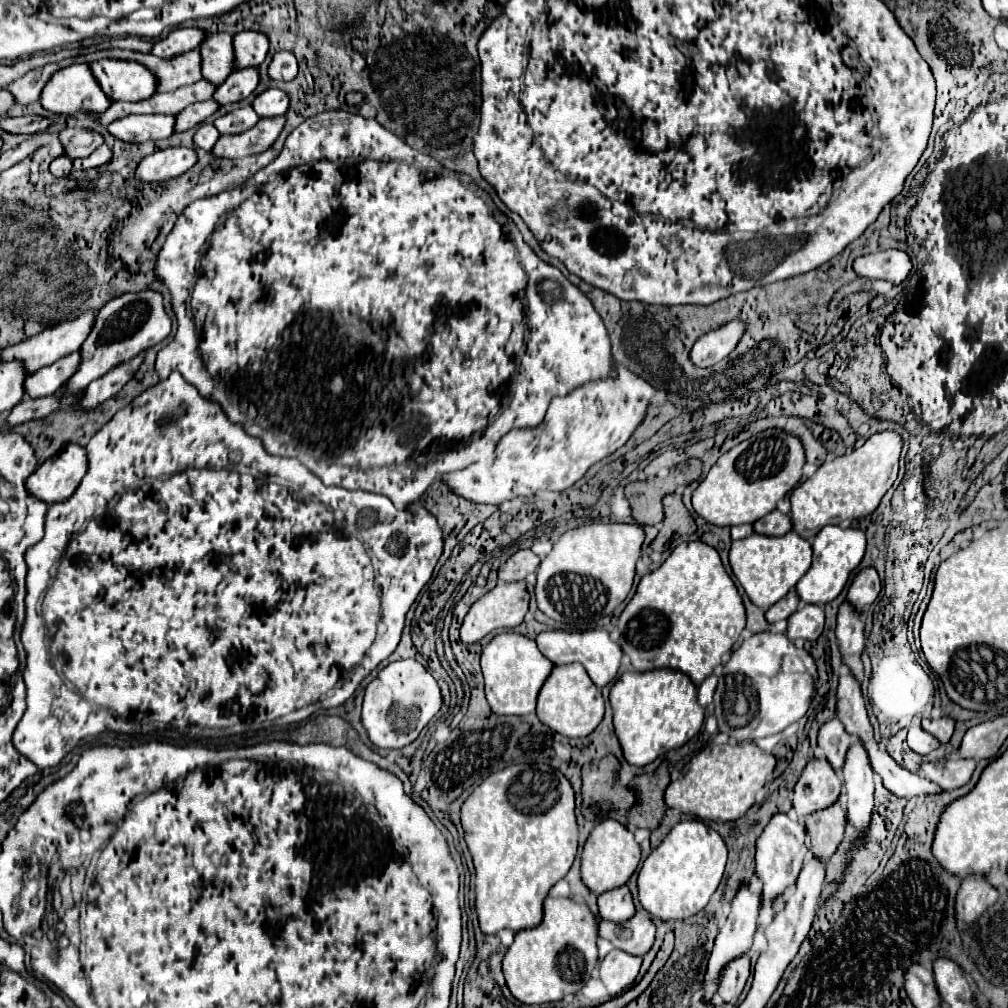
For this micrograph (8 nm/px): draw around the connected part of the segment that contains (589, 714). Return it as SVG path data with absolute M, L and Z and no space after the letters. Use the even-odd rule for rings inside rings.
M580 664L554 666L550 678L544 682L538 694L538 718L558 734L568 738L584 738L596 730L604 718L604 698L600 688L592 684L590 676Z

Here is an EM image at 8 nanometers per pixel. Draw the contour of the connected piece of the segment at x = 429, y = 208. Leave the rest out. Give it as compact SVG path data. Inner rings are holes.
M330 110L330 112L324 112L324 114L316 114L316 116L312 116L312 118L308 118L308 120L304 120L304 122L302 122L302 124L300 124L300 126L298 126L298 128L296 128L296 130L294 130L294 132L292 132L292 134L290 134L290 136L288 136L288 138L286 138L286 144L284 144L284 148L282 148L282 152L280 152L280 156L278 156L278 158L276 158L276 160L274 160L274 162L270 162L270 164L268 164L268 168L264 168L264 170L260 170L260 172L258 172L258 176L256 176L256 174L254 174L254 176L252 176L252 178L250 178L250 180L246 180L246 182L244 182L244 184L240 184L240 188L236 188L236 190L224 190L224 192L220 192L220 194L216 194L216 196L210 196L210 198L202 198L202 200L196 200L196 202L192 202L192 204L190 204L190 206L188 206L188 208L186 208L186 210L184 210L184 212L182 212L182 216L180 216L180 218L178 218L178 222L176 222L176 224L174 224L174 230L172 230L172 232L170 232L170 234L168 234L168 238L166 238L166 244L164 244L164 246L162 246L162 250L160 250L160 256L158 256L158 262L156 262L156 274L158 274L158 276L160 276L160 280L162 280L162 282L164 282L164 284L166 284L166 286L168 286L168 290L170 290L170 294L172 294L172 304L174 304L174 312L176 312L176 316L178 316L178 332L176 332L176 336L174 336L174 340L172 340L172 342L170 342L170 344L168 344L168 346L164 346L164 348L162 348L162 350L160 350L160 352L158 352L158 358L156 358L156 372L158 372L158 376L160 376L160 378L168 378L168 376L170 376L170 372L172 372L172 370L178 370L178 372L180 372L180 374L182 374L182 376L184 376L184 378L186 378L186 380L188 380L188 382L190 382L190 384L194 384L194 386L196 386L196 388L198 388L198 392L200 392L200 394L202 394L202 396L210 396L210 398L212 398L212 400L216 400L216 402L218 402L218 404L220 404L220 406L222 406L222 394L224 394L224 392L226 392L226 390L224 390L224 388L216 388L216 382L218 382L218 384L220 384L220 386L230 386L230 390L228 390L228 392L236 392L236 394L234 394L234 396L232 396L232 404L236 404L236 406L234 406L234 408L224 408L224 412L226 412L226 414L228 414L228 416L230 416L230 420L232 420L232 422L238 422L238 424L242 424L242 426L244 426L244 430L246 430L246 432L248 432L248 434L252 434L252 436L256 436L256 438L260 438L260 440L262 440L262 442L264 442L264 448L266 448L266 452L268 452L268 454L274 454L274 456L286 456L286 458L298 458L298 460L302 460L302 462L304 462L304 466L306 466L306 468L308 468L308 470L310 470L310 472L314 472L314 474L316 474L316 476L318 476L318 478L320 478L320 480L322 480L322 482L324 482L324 484L326 484L326 486L332 486L332 484L336 484L336 486L344 486L344 488L348 488L348 490L364 490L364 492L372 492L372 494L384 494L384 496L388 496L388 498L390 498L390 500L392 500L392 502L394 502L394 504L396 504L396 506L398 506L398 508L404 508L404 506L406 506L406 504L412 504L412 502L416 502L416 500L418 500L418 498L420 498L420 496L422 496L422 494L424 494L424 492L426 492L426 488L428 488L428 486L430 486L430 484L432 484L432 482L434 482L434 480L436 480L436 478L440 478L440 476L442 476L442 474L446 474L446 472L456 472L456 470L464 470L464 468L466 468L466 466L468 466L468 464L472 464L472 462L476 462L476 458L478 458L478 454L482 454L482 452L488 452L488 450L492 450L492 448L494 448L494 446L496 446L496 442L498 442L498 440L500 440L500 438L502 438L502 436L504 436L504 434L506 434L506 432L510 432L510 430L512 430L512 428L524 428L524 426L538 426L538 424L540 424L540 422L542 422L542 418L544 418L544 414L546 414L546 408L548 408L548 404L550 404L550 400L552 400L552 398L554 398L554 396L564 396L564 394L568 394L568 392L570 392L570 390L574 390L574 388L576 388L576 386L580 386L580 384L584 384L584 382L590 382L590 380L596 380L596 378L606 378L606 376L612 376L612 374L614 374L614 368L612 368L612 352L610 352L610 340L608 340L608 332L606 332L606 328L604 328L604 324L602 324L602 318L600 318L600 316L598 316L598 314L596 314L596 310L594 310L594 306L592 306L592 304L590 304L590 300L588 300L588 298L586 298L586 296L584 296L584 294L582 294L582 292L580 292L580 290L578 290L578 288L576 288L576 286L574 286L574 284L570 284L570 282L568 282L568 280L566 280L566 276L564 276L564 274L562 274L562 272L560 272L560 270L558 270L558 268L554 268L554 266L550 266L550 264L546 264L546 262L542 262L542 260L540 260L540 258L538 258L538 256L536 256L536 254L534 254L534 252L532 252L532 248L530 248L530 246L528 246L528 244L524 244L524 240L518 240L518 242L516 242L516 246L514 246L514 244L512 244L512 236L510 236L510 230L508 230L508 226L506 226L506 224L508 224L508 222L510 222L510 218L508 218L508 216L506 216L506 214L502 214L502 212L500 212L500 210L498 210L498 208L496 208L496 206L494 206L494 202L492 202L492 200L490 200L490 198L488 198L488 194L486 194L486 192L484 192L484 190L480 190L480 188L478 188L478 186L476 186L476 184L474 184L474 182L473 182L473 181L472 181L472 180L471 180L471 178L470 178L470 177L469 177L469 176L467 176L467 175L465 175L465 174L462 174L462 173L459 173L459 174L456 174L456 172L452 172L452 170L446 170L446 168L442 168L442 166L439 166L439 165L438 165L438 163L437 163L437 161L436 161L436 160L434 160L434 158L432 158L432 157L431 157L431 156L428 156L428 155L427 155L427 154L424 154L424 153L421 153L421 152L419 152L419 151L417 151L417 150L415 150L415 149L413 149L413 148L412 148L412 147L410 147L410 146L409 146L409 145L406 145L406 142L405 142L405 140L400 140L400 138L398 138L398 136L394 136L394 134L392 134L392 132L388 132L388 130L386 130L386 128L382 128L382 126L380 126L380 124L378 124L378 122L376 122L376 120L372 120L372 118L362 118L362 116L358 116L358 114L352 114L352 112L346 112L346 110ZM202 246L204 246L204 248L206 248L206 252L204 252L204 256L202 256L202 252L200 252L200 248L202 248ZM524 288L526 288L526 300L528 300L528 330L530 330L530 334L528 334L528 344L526 344L526 352L524 352L524 356L522 356L522 360L520 360L520 362L516 362L516 356L518 356L518 352L520 352L520 350L522 350L522 344L524 344L524 330L526 330L526 300L524 300ZM454 346L456 346L456 348L462 348L462 350L464 350L464 348L466 348L466 350L464 350L464 352L462 352L462 350L460 350L460 352L458 352L458 354L456 354L456 352L454 352L454 350L452 350L452 348L454 348Z

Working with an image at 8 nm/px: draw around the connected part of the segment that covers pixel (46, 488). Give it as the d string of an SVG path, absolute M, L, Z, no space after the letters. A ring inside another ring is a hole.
M68 444L68 448L56 456L56 462L52 458L38 466L38 470L26 480L26 488L46 504L64 502L84 478L84 472L88 470L86 460L84 446Z

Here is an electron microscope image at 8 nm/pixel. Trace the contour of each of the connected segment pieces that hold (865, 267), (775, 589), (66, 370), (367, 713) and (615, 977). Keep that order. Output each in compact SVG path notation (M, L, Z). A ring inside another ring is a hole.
M882 250L856 258L854 270L858 276L882 278L892 284L900 284L910 274L912 262L904 250Z
M794 530L780 538L752 534L744 540L732 542L730 548L730 566L734 576L738 578L750 600L762 610L770 608L774 602L784 598L786 592L794 588L798 580L808 572L810 564L812 564L812 546Z
M72 352L72 356L64 356L64 360L58 360L48 368L40 368L40 372L26 378L26 394L30 398L54 396L60 388L64 388L64 380L68 380L76 368L80 368L80 352Z
M398 660L382 668L378 676L366 686L362 724L368 730L368 738L378 748L402 748L418 738L422 728L440 710L440 704L440 688L430 672L416 660Z
M614 948L602 962L600 962L600 978L612 996L622 994L630 988L638 976L642 958L628 956L628 952L620 952Z

